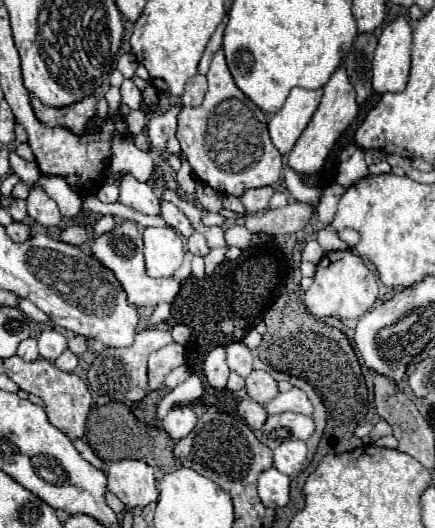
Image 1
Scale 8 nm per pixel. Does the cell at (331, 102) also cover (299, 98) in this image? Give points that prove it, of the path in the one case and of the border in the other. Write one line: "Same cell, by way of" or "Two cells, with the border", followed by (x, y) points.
Two cells, with the border (286, 156), (294, 148), (296, 141), (298, 141), (304, 129), (308, 126), (310, 119), (312, 119), (312, 115), (318, 109), (323, 95), (321, 89)

